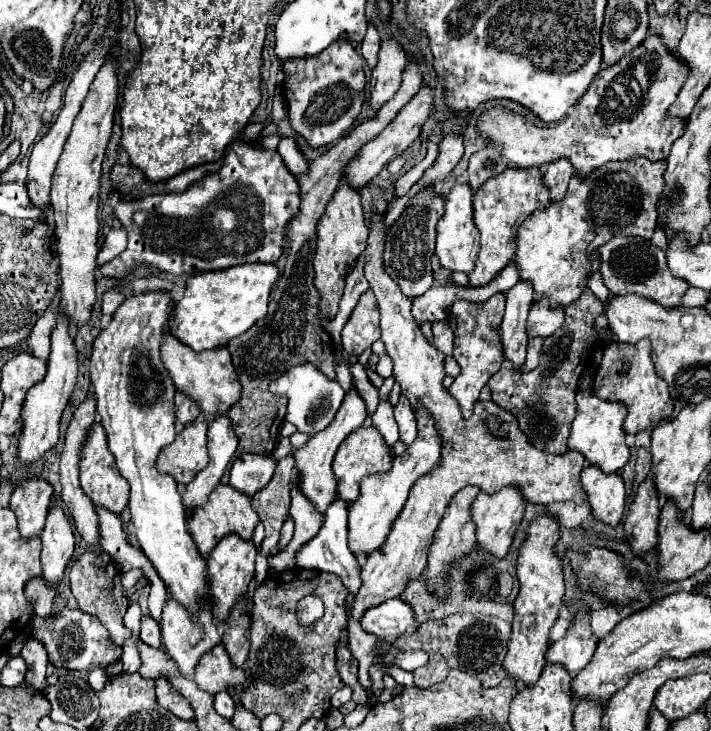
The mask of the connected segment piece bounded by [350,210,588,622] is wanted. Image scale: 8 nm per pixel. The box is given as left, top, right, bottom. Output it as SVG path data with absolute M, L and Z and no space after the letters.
M372 212L370 220L370 238L364 250L366 280L378 298L378 308L382 316L382 342L386 344L388 356L394 360L394 378L402 386L402 394L408 396L412 408L420 400L424 408L436 418L436 428L444 440L442 466L422 476L410 490L408 502L400 516L394 520L386 542L368 554L366 564L362 566L362 586L350 604L350 616L360 622L364 612L384 600L398 598L406 584L422 574L426 568L428 548L432 544L434 532L442 520L444 510L448 508L452 496L466 488L468 484L480 486L482 492L498 492L508 484L522 488L528 502L534 504L556 504L572 500L576 504L588 502L588 494L580 484L580 474L584 470L586 458L580 452L568 450L564 454L548 454L528 442L526 434L520 430L518 420L512 412L500 408L494 402L478 400L472 416L462 418L460 404L444 388L444 354L430 342L420 330L420 324L414 320L410 308L412 300L402 294L400 286L384 270L384 244L386 244L388 226L384 214Z

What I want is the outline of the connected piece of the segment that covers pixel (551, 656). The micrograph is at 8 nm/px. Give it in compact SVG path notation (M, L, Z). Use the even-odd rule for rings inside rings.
M580 612L574 618L574 624L570 626L568 634L562 640L552 642L546 660L550 664L562 664L570 674L574 674L580 672L592 660L596 644L598 638L590 628L590 616L586 612Z

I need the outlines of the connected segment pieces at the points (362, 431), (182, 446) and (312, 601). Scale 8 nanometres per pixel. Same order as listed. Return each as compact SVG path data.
M360 426L356 432L352 432L348 436L348 440L344 440L344 444L340 444L332 466L334 466L336 480L338 480L340 496L344 496L344 500L348 500L348 502L354 502L360 496L360 482L362 482L364 476L378 474L378 472L388 472L388 468L392 468L390 446L386 444L386 440L378 432L378 428Z
M194 420L184 426L184 430L176 436L176 440L168 446L164 446L158 454L158 470L172 474L178 484L190 484L202 468L208 464L208 448L206 448L206 422L204 420Z
M304 596L296 607L296 616L303 626L309 626L319 620L324 613L324 605L316 596Z

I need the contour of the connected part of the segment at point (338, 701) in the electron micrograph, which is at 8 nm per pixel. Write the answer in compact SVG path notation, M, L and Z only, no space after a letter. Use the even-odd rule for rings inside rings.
M350 686L340 688L340 690L332 696L332 708L340 708L340 706L346 704L350 698L352 698L352 688L350 688Z

